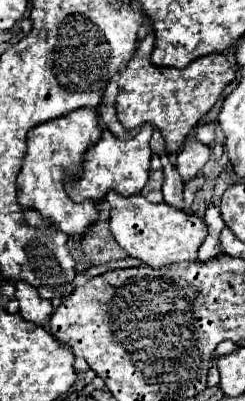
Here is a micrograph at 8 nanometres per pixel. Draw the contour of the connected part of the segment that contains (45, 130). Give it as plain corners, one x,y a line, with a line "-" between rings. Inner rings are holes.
88,107
76,109
64,117
50,119
48,123
40,123
28,131
28,151
18,175
18,201
26,207
40,211
70,237
86,233
92,223
92,217
96,215
96,203
74,203
64,189
64,177
72,177
74,181
74,177
80,175
82,157
90,149
90,145
100,139
100,135
102,129
98,113
96,109

